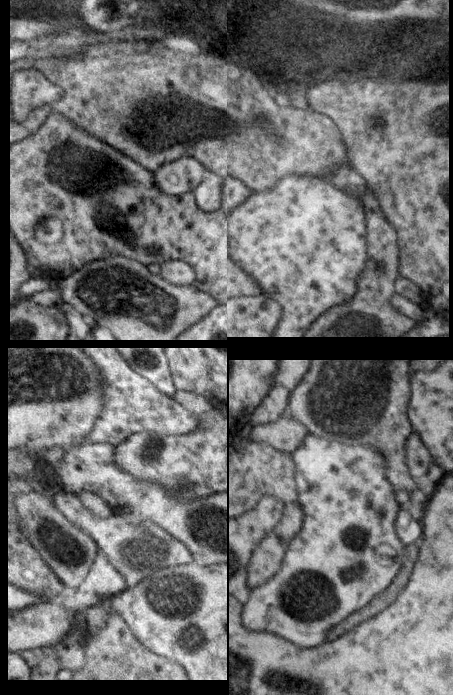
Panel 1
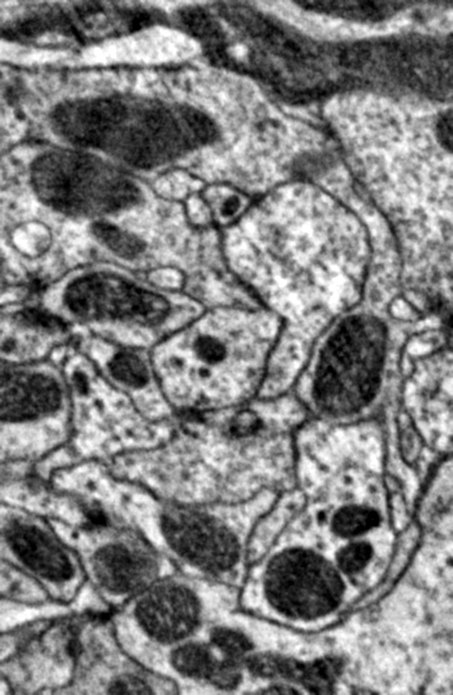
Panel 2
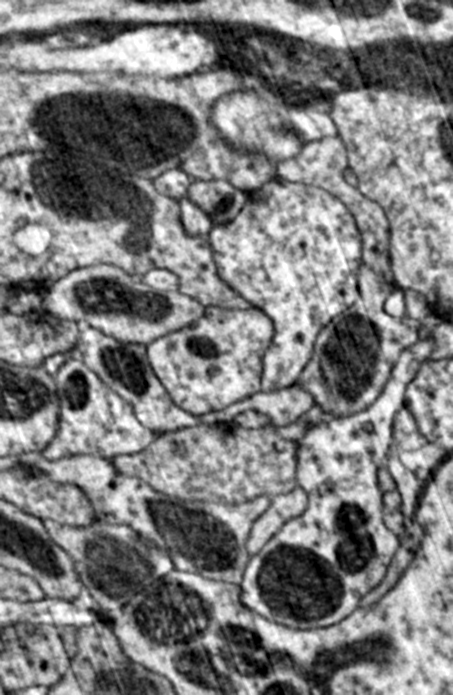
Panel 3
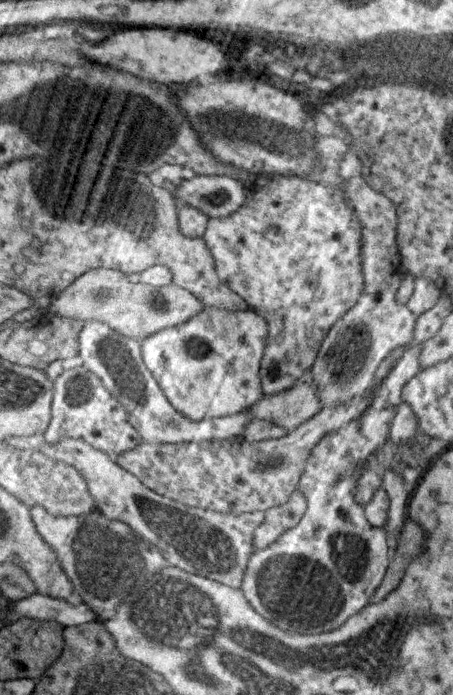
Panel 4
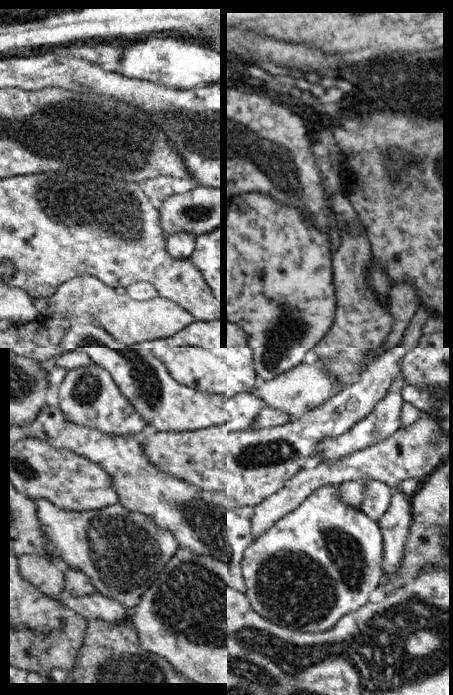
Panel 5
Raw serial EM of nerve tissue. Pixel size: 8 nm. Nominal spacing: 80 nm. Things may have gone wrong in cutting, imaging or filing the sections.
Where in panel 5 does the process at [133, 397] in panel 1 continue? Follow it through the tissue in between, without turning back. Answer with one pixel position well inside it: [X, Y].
[90, 395]

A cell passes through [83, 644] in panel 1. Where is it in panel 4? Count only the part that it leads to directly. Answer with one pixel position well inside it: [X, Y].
[27, 650]

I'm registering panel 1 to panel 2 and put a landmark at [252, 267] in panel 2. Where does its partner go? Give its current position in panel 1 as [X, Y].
[242, 256]

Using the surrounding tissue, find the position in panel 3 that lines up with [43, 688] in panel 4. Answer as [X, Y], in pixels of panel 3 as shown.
[56, 691]

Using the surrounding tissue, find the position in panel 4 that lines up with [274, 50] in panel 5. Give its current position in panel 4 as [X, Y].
[281, 39]

